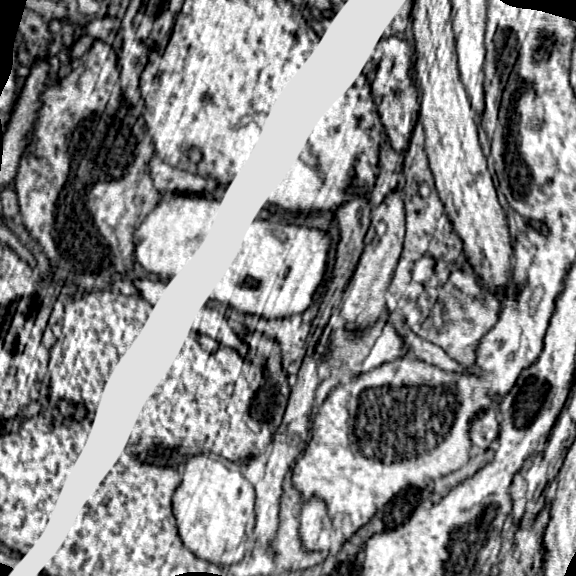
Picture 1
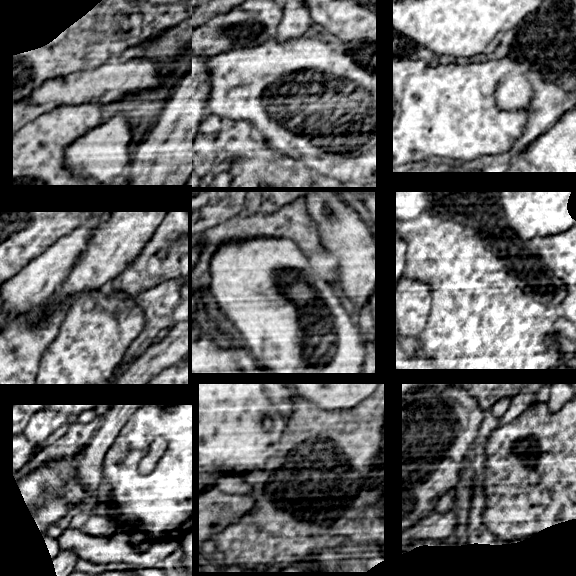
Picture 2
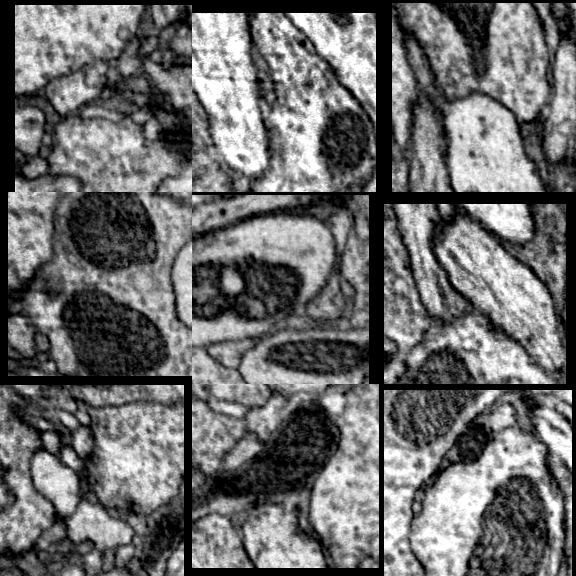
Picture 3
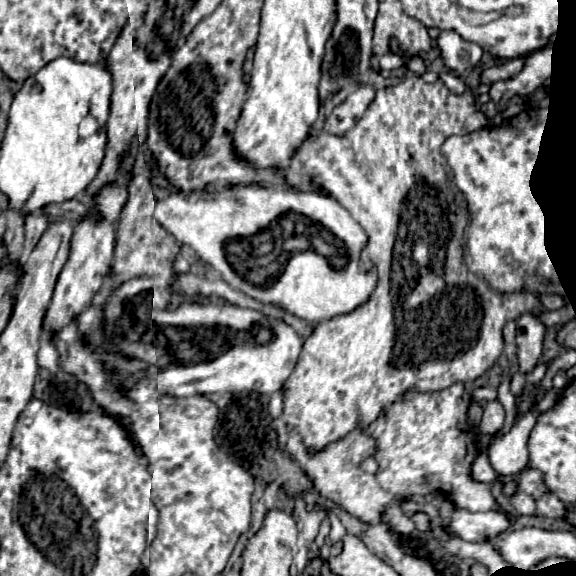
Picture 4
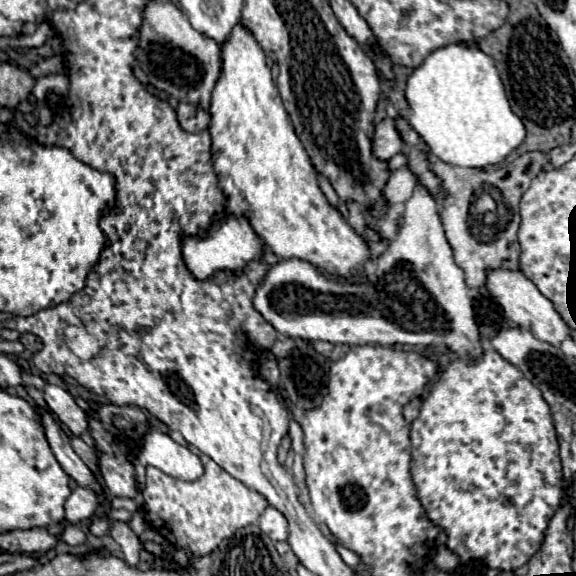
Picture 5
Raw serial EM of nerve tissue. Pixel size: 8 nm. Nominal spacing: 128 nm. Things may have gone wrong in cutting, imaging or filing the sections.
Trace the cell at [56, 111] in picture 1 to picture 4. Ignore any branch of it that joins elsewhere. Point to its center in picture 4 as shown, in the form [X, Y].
[393, 176]

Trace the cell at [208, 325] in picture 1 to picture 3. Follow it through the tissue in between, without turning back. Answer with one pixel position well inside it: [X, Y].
[292, 367]

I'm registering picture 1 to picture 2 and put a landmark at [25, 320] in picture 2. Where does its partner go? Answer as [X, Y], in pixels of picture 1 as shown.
[453, 65]

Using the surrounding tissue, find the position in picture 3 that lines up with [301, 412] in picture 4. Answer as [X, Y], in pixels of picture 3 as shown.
[254, 417]

